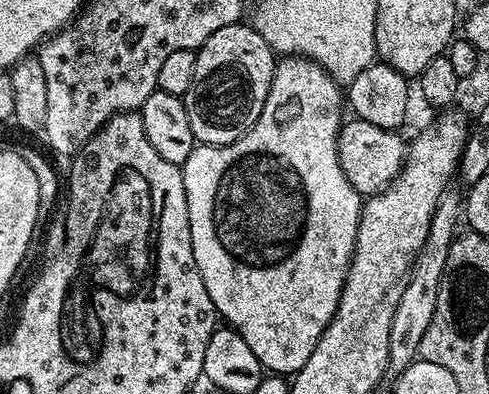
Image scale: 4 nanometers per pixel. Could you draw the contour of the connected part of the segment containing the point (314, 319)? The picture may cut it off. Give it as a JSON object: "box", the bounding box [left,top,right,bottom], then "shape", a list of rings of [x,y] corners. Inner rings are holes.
{"box":[181,55,363,377],"shape":[[[286,55],[276,60],[273,68],[271,89],[267,93],[267,101],[263,105],[263,113],[259,121],[243,137],[234,143],[222,147],[194,146],[191,157],[181,167],[183,189],[187,193],[187,213],[191,225],[191,249],[195,253],[195,265],[199,265],[199,277],[203,277],[203,285],[207,285],[207,293],[215,305],[218,316],[232,327],[251,345],[251,353],[259,357],[262,368],[266,372],[292,377],[303,365],[307,365],[307,357],[315,353],[315,345],[319,337],[333,320],[335,309],[339,305],[341,290],[349,272],[349,263],[353,260],[353,250],[357,240],[357,230],[361,220],[363,196],[347,181],[343,169],[339,165],[337,138],[341,132],[343,116],[343,87],[336,79],[320,67],[312,59],[299,55]]]}

